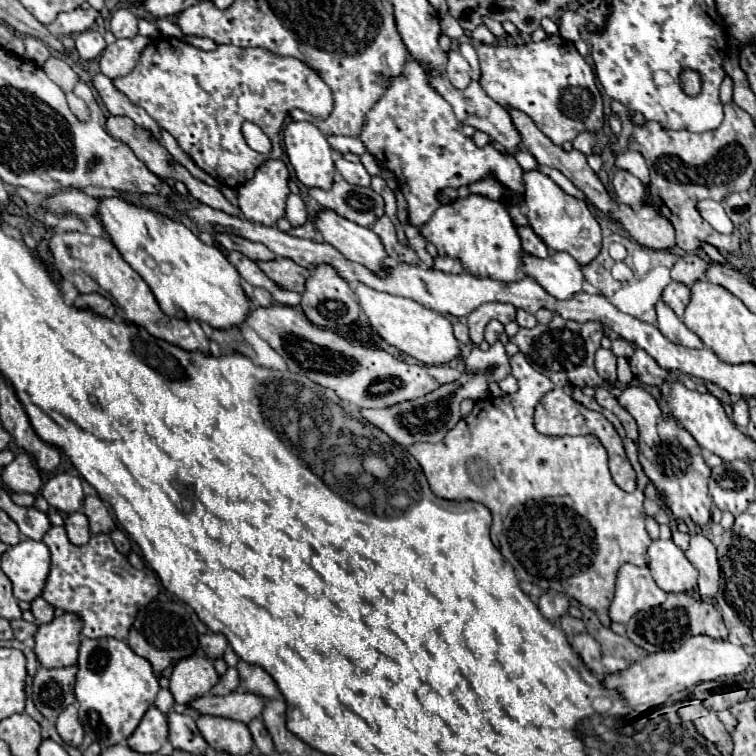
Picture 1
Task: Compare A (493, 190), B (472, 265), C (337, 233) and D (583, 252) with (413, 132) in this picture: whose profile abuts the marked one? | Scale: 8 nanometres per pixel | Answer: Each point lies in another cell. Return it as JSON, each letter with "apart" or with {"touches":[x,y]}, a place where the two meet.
{"A":{"touches":[490,177]},"B":{"touches":[430,217]},"C":"apart","D":{"touches":[524,185]}}

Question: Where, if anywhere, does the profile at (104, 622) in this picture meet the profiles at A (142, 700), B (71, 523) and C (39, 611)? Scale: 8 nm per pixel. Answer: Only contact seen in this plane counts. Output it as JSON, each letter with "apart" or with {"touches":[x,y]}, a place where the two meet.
{"A":{"touches":[104,637]},"B":{"touches":[71,541]},"C":{"touches":[47,601]}}

